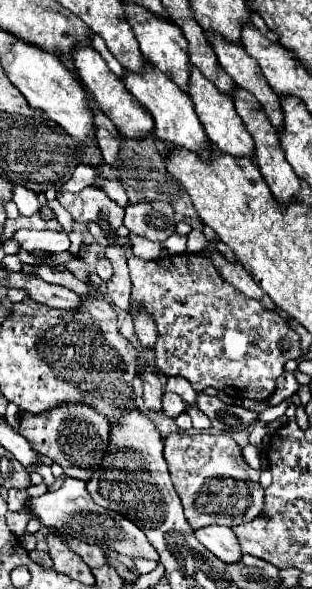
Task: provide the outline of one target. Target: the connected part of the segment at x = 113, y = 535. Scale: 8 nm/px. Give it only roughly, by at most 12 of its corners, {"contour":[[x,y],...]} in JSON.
{"contour":[[85,482],[29,498],[45,528],[129,558],[159,560],[139,526],[93,502]]}

